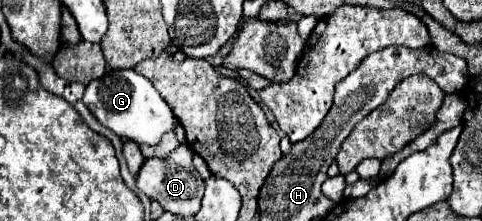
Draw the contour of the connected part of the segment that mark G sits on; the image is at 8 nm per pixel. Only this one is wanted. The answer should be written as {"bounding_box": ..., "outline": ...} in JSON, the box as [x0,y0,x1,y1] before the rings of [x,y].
{"bounding_box":[83,69,175,145],"outline":[[[133,69],[107,71],[101,79],[91,81],[83,95],[83,103],[103,127],[137,145],[157,145],[161,137],[175,127],[173,113],[167,107],[165,99],[143,75]]]}

